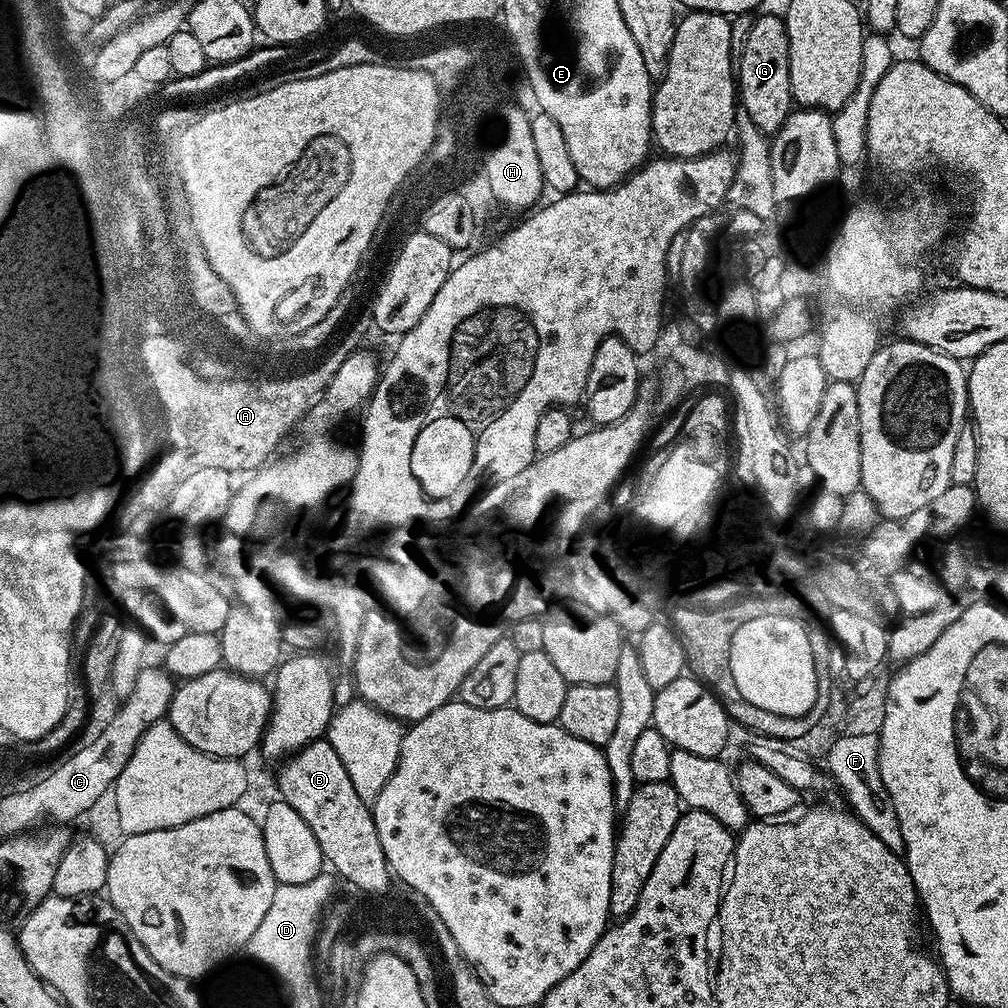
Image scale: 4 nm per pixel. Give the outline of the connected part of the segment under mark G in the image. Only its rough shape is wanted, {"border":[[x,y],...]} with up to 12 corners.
{"border":[[779,15],[753,19],[738,100],[763,134],[794,111]]}

